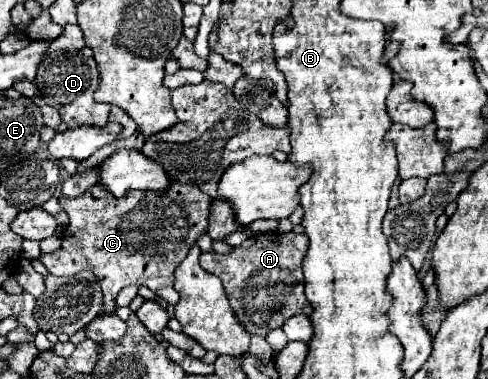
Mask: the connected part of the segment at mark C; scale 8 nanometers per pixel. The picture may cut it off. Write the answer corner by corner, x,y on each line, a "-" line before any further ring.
174,181
164,191
132,191
120,199
110,195
110,191
104,189
102,185
94,185
80,197
74,199
60,197
60,205
68,213
70,223
64,231
62,247
52,255
40,255
40,261
48,271
54,271
56,275
78,273
84,269
92,271
104,293
104,311
114,309
116,295
128,285
146,285
158,297
166,299
170,305
178,303
178,293
172,287
174,269
184,261
190,247
196,245
198,237
208,229
208,217
212,205
212,199
204,195
196,185
182,185

